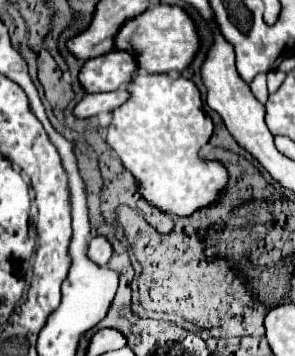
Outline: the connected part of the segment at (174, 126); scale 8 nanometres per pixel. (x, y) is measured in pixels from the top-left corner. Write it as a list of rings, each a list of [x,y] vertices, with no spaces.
[[[140,71],[128,85],[132,97],[118,109],[114,109],[114,119],[108,125],[108,145],[120,157],[122,165],[134,175],[140,195],[158,207],[166,215],[190,217],[204,207],[212,207],[222,199],[228,185],[228,169],[220,161],[208,161],[200,157],[200,149],[208,143],[212,135],[212,119],[202,109],[200,89],[186,77],[178,75],[150,75]]]

